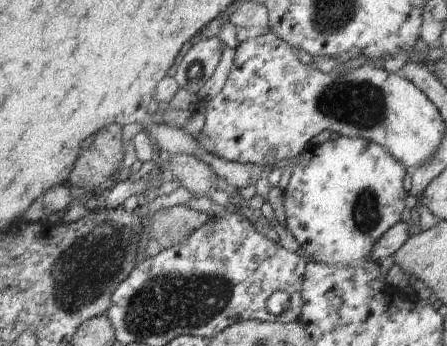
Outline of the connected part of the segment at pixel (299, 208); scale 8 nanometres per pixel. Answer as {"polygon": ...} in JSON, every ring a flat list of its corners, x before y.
{"polygon":[[340,136,319,146,307,147,293,169,283,192,287,229,299,243,299,253,307,260,328,266,359,267,365,263,379,238,401,221,408,192,403,188,406,167,384,147,363,138]]}

